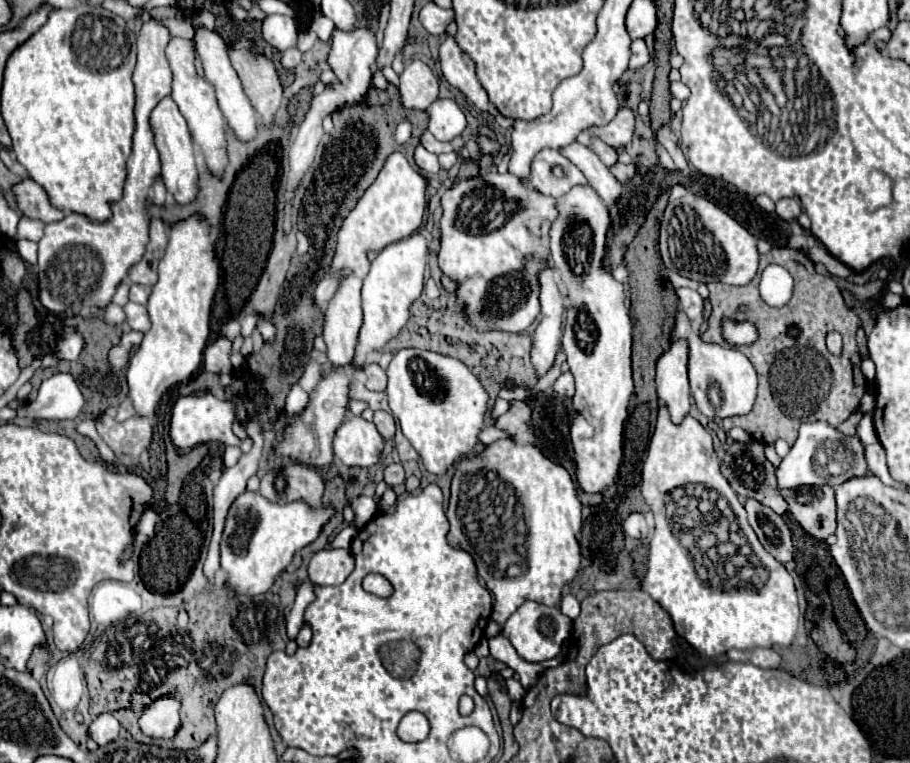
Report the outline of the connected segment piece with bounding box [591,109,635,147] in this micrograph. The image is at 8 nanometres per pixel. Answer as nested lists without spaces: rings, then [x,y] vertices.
[[[619,109],[615,119],[607,123],[605,127],[593,127],[591,135],[601,137],[607,145],[619,145],[625,147],[633,139],[635,131],[635,117],[631,109]]]

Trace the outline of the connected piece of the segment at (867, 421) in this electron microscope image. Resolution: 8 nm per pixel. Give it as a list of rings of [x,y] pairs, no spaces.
[[[867,413],[867,415],[861,419],[861,423],[859,423],[859,427],[857,427],[857,435],[859,435],[859,439],[861,439],[865,445],[867,445],[867,443],[877,443],[877,431],[875,431],[871,413]]]

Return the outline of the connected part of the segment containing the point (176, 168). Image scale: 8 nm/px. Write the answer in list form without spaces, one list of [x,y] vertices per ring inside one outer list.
[[[165,97],[155,109],[153,109],[153,131],[157,131],[157,151],[161,157],[161,175],[163,175],[163,183],[167,187],[167,191],[173,195],[173,199],[179,205],[189,205],[197,199],[197,179],[199,179],[199,171],[195,165],[195,155],[193,155],[193,143],[191,143],[191,135],[187,129],[187,123],[183,119],[183,115],[177,111],[177,105],[173,103],[171,97]]]

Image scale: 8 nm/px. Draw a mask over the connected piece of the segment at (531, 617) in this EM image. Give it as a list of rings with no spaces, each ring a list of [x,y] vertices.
[[[525,601],[503,625],[503,633],[509,637],[517,655],[529,663],[541,663],[553,659],[561,651],[561,643],[571,635],[573,623],[557,607],[547,607],[535,601]]]

